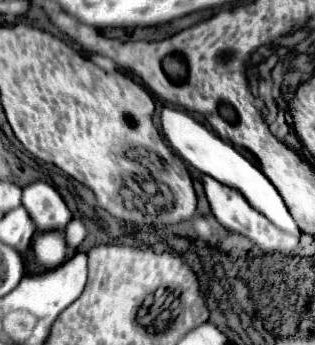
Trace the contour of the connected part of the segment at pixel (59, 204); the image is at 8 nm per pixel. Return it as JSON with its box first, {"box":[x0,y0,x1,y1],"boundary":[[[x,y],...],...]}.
{"box":[23,182,71,234],"boundary":[[[35,182],[23,188],[23,208],[39,234],[63,230],[71,220],[71,212],[59,192],[45,182]]]}

